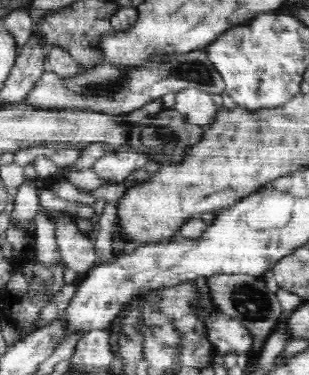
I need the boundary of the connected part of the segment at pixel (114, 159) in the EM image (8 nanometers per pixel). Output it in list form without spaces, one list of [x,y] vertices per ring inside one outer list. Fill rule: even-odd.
[[[119,152],[113,156],[103,156],[93,164],[93,172],[106,183],[120,183],[139,168],[145,168],[151,159],[135,152]]]

